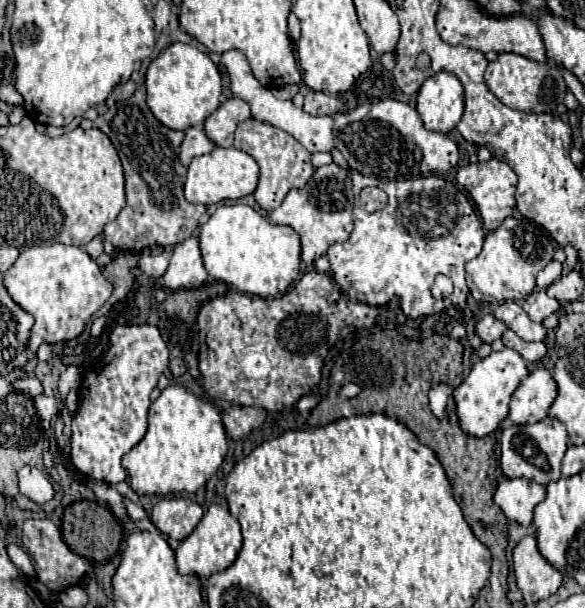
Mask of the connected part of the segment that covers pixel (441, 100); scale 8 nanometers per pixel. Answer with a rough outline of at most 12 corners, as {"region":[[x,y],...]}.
{"region":[[440,72],[416,102],[424,128],[448,134],[462,118],[464,88]]}

